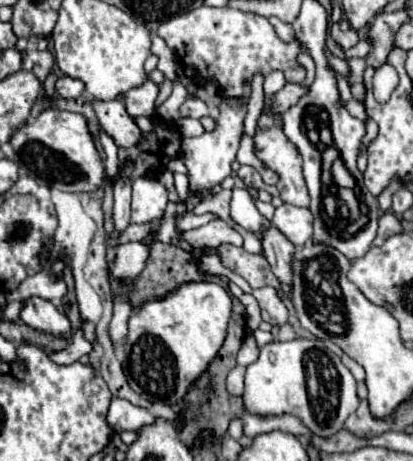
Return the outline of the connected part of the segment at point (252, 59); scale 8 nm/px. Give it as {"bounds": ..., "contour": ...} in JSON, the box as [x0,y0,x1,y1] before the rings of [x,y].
{"bounds":[157,8,301,98],"contour":[[[195,8],[161,24],[157,34],[177,54],[181,64],[197,68],[197,82],[213,80],[221,96],[249,98],[255,72],[269,74],[271,70],[295,68],[295,56],[301,52],[299,42],[281,42],[265,16],[231,8]]]}

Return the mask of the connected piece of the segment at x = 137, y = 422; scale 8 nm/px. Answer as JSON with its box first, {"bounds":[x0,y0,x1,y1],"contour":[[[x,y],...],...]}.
{"bounds":[107,398,155,432],"contour":[[[113,398],[107,412],[107,422],[115,432],[123,432],[123,430],[139,430],[139,426],[155,422],[155,416],[147,408],[135,406],[129,400]]]}

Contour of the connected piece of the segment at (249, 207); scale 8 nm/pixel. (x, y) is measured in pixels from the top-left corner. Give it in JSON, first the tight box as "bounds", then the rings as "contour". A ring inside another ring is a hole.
{"bounds":[231,188,269,234],"contour":[[[233,188],[231,194],[231,218],[245,230],[253,230],[255,234],[259,234],[259,230],[263,230],[263,226],[269,226],[269,220],[263,218],[259,214],[259,210],[255,208],[251,194],[245,188]]]}

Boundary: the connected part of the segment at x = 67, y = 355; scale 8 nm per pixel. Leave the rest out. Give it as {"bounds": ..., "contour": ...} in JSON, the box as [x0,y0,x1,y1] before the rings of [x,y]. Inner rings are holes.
{"bounds":[49,327,91,364],"contour":[[[83,327],[73,334],[72,341],[67,348],[59,350],[59,352],[49,352],[49,358],[55,362],[55,364],[71,364],[71,362],[77,362],[83,354],[89,354],[91,352],[91,344],[87,342],[85,336],[83,336]]]}

